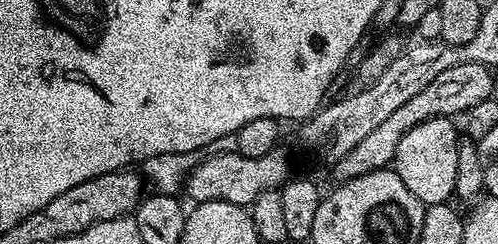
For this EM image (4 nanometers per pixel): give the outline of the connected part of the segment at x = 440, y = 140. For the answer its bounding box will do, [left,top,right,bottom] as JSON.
[391,117,459,206]

